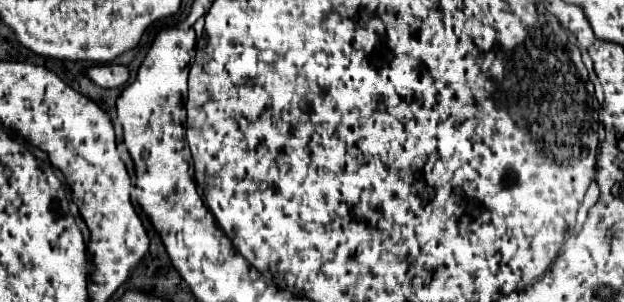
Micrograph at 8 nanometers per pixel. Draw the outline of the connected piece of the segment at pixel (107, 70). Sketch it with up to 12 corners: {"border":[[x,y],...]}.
{"border":[[95,65],[89,79],[103,87],[123,87],[129,69],[123,65]]}

